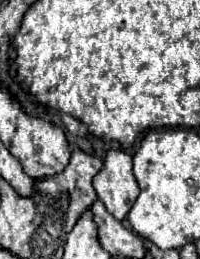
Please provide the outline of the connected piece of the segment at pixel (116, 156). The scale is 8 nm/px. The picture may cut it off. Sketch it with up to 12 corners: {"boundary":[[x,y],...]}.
{"boundary":[[110,149],[94,189],[122,221],[140,193],[132,155]]}

